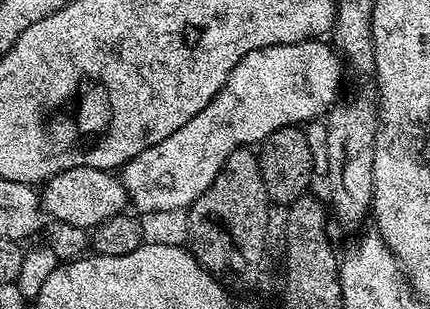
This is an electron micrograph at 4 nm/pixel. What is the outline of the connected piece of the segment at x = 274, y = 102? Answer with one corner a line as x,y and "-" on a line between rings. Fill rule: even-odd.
320,38
305,39
302,43
276,43
263,49
251,49
231,69
226,77
223,89
215,93
215,97
183,129
175,129
171,137
163,137
159,145
151,145
151,149
143,149
125,166
120,168
119,178
129,194
130,204
138,212
153,210
181,210
191,206
196,199
203,197
221,172
227,157
236,147
261,145
269,135
281,127
305,125
308,119
317,119
326,114
338,102
337,94
341,91
342,56
328,42

